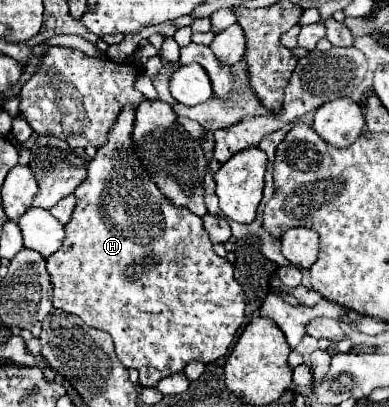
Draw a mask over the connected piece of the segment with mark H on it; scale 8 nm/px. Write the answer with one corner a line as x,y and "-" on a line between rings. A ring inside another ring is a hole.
126,105
120,109
114,125
110,127
108,131
108,143
102,145
96,155
92,157
90,165
88,165
88,175
86,179
78,185
78,189
74,191
76,195
76,209
74,209
74,215
70,219
70,223
66,225
66,239
62,243
62,247
50,255
50,259
46,259
46,269
48,269
48,275
50,275
50,283
52,283
52,305
56,309
62,309
66,313
72,313
72,315
78,315
86,325
94,327
94,329
102,329
106,331
112,341
114,341
114,347
116,347
116,355
118,359
122,361
124,367
134,367
138,369
140,373
140,385
144,387
154,387
160,379
168,377
168,375
174,375
174,373
182,373
184,367
190,363
190,361
202,361
202,363
212,363
220,357
224,357
236,337
236,331
238,327
242,325
244,321
244,311
246,311
246,303
244,303
244,291
242,287
238,285
238,281
234,279
232,271
234,267
218,257
214,251
212,251
212,243
208,239
208,233
204,231
202,227
202,219
194,213
190,213
186,207
176,207
172,205
172,201
166,199
166,195
156,187
156,183
150,179
150,175
144,171
140,159
136,157
136,151
134,151
134,143
132,143
132,131
134,131
134,113
136,113
136,107
132,105

